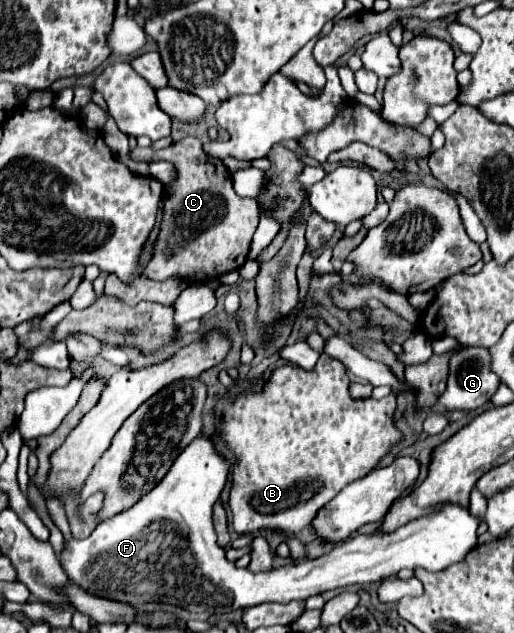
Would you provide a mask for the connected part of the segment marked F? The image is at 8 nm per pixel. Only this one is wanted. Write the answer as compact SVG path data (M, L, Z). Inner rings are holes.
M195 439L195 443L191 443L181 455L179 459L175 459L171 471L165 475L165 479L155 487L155 491L149 491L139 503L135 503L135 507L115 515L113 519L105 519L101 521L93 533L89 537L83 537L83 539L69 539L65 541L65 547L59 555L59 563L61 567L65 569L67 577L71 579L71 583L79 585L81 589L85 589L87 593L91 595L99 595L99 597L107 597L107 599L115 599L115 601L123 601L123 603L131 603L131 605L143 605L143 603L169 603L169 605L179 605L179 607L185 607L187 611L191 613L213 613L213 615L223 615L223 613L229 613L229 611L235 611L235 609L241 609L241 607L253 607L253 605L261 605L261 603L271 603L271 601L277 601L277 603L289 603L289 601L305 601L307 597L311 595L319 595L323 591L331 591L331 589L343 589L343 587L349 587L349 585L365 585L365 583L373 583L373 581L383 581L385 577L389 577L391 573L397 573L399 569L415 569L415 567L425 567L427 571L441 571L441 569L447 569L449 565L453 563L459 563L475 545L477 545L477 525L479 521L475 517L469 515L469 509L463 509L459 505L443 505L439 511L431 513L431 515L425 515L423 519L415 519L407 525L403 525L401 529L393 531L393 533L373 533L373 535L355 535L343 543L337 543L335 549L327 555L321 555L313 561L305 561L305 563L297 563L297 565L283 565L283 567L271 567L267 571L261 571L261 573L251 573L247 567L239 569L235 563L231 563L227 557L225 557L225 551L217 545L217 535L213 531L213 521L211 521L211 509L215 505L215 501L219 499L221 495L221 489L225 487L225 481L227 481L227 473L229 473L229 463L219 457L219 453L215 451L213 443L209 439Z

